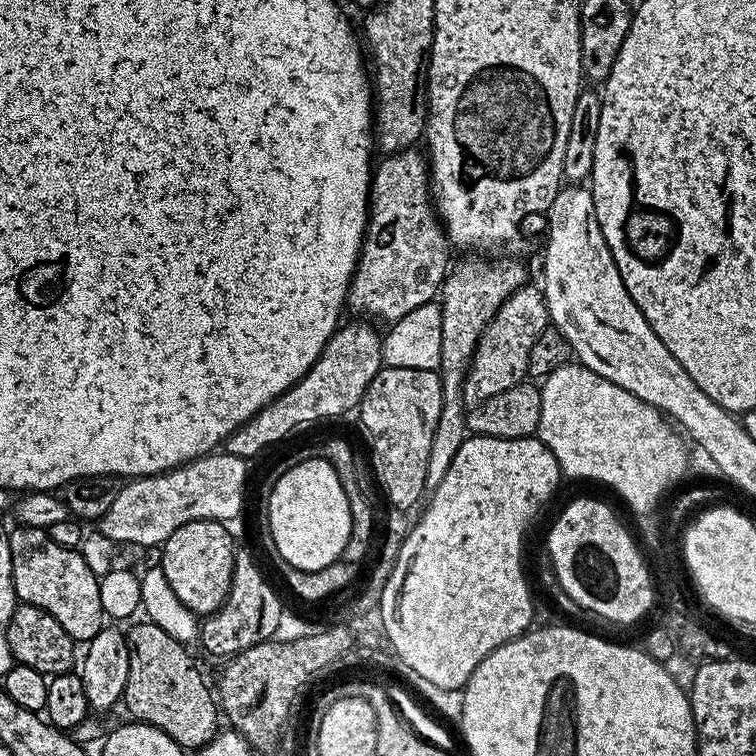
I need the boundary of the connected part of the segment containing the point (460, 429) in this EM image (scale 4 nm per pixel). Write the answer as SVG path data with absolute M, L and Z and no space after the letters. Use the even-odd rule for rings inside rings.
M474 258L476 260L464 260L460 265L453 267L449 271L448 275L444 277L444 283L442 285L442 291L438 296L438 304L440 306L441 314L441 350L440 350L440 362L439 373L440 381L442 382L442 414L438 418L438 430L434 430L434 442L430 442L430 462L426 462L426 482L424 483L425 493L431 494L434 490L438 490L438 486L442 486L442 478L446 478L446 470L450 470L450 462L454 462L454 454L458 454L458 450L462 446L462 442L468 439L470 433L467 426L466 401L464 399L464 379L468 376L468 368L472 364L472 355L474 350L478 346L480 336L486 330L488 323L494 318L494 314L498 314L498 310L502 306L502 302L506 302L506 298L510 298L510 294L514 294L525 283L523 272L524 268L519 264L519 259L516 258L484 258L488 260L478 260L482 258Z

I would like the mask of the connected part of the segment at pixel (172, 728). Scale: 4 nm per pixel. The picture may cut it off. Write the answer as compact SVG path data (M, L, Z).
M143 622L136 624L132 629L128 628L126 635L129 646L130 670L126 681L122 704L128 707L128 712L133 721L149 724L160 728L168 737L185 750L197 750L206 746L217 733L221 731L222 712L218 707L217 697L208 689L202 673L196 669L192 656L187 652L185 645L179 640L170 638L166 630L159 628L157 624Z

